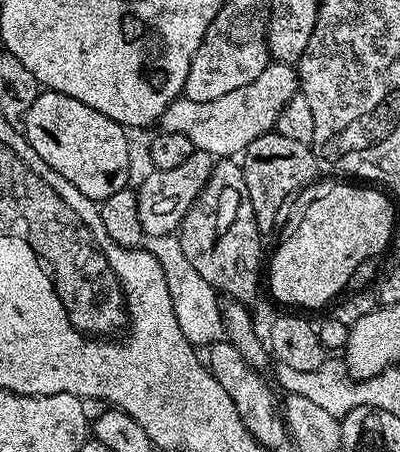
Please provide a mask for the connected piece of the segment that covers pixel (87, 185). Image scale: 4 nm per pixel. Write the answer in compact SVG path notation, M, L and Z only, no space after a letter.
M38 92L25 116L23 132L35 155L94 203L106 201L115 191L130 184L130 134L126 126L107 119L107 115L87 107L87 103L79 103L79 99L71 99L71 95Z

